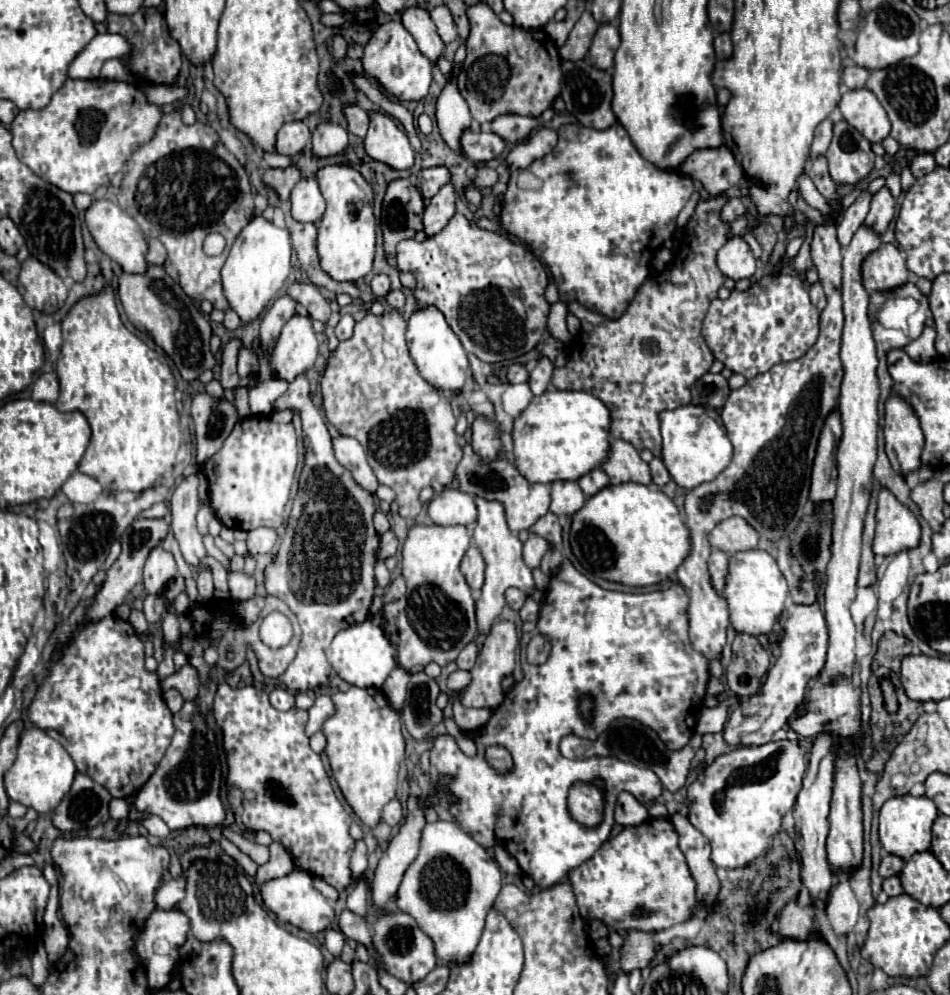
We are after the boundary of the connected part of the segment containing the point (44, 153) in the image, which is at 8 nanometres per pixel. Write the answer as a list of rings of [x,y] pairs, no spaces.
[[[72,80],[64,82],[64,86],[52,96],[50,104],[42,110],[22,110],[14,122],[10,124],[10,132],[14,136],[12,146],[18,158],[42,180],[58,186],[64,192],[78,194],[94,194],[98,186],[106,186],[116,172],[122,170],[128,154],[134,148],[148,142],[152,138],[162,110],[160,106],[152,106],[142,98],[142,90],[134,84],[126,82],[104,82],[104,80]]]

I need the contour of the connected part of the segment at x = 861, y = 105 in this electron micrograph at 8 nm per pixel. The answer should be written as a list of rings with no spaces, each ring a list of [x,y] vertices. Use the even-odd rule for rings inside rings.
[[[860,88],[844,92],[838,108],[844,114],[844,120],[868,142],[882,142],[888,136],[890,120],[886,116],[886,110],[870,90]]]

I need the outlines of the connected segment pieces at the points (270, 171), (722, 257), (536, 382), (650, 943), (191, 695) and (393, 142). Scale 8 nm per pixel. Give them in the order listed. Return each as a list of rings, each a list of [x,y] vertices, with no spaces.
[[[290,164],[288,168],[266,168],[262,180],[264,184],[272,186],[282,200],[288,200],[292,188],[300,180],[300,168],[296,164]]]
[[[738,236],[730,238],[720,250],[718,250],[718,260],[716,260],[720,272],[732,280],[744,280],[752,278],[756,272],[756,260],[752,256],[750,246]]]
[[[546,356],[538,360],[538,366],[530,372],[530,380],[528,380],[532,394],[538,396],[546,390],[548,382],[550,382],[550,376],[552,376],[552,370],[554,370],[554,364]]]
[[[630,930],[624,938],[624,946],[620,948],[620,970],[630,974],[632,970],[648,968],[660,948],[660,944],[654,940],[654,932]]]
[[[186,664],[180,672],[168,676],[168,678],[162,682],[162,688],[164,688],[164,690],[166,690],[166,688],[176,688],[176,690],[180,690],[180,694],[182,694],[184,700],[192,702],[192,700],[198,698],[198,690],[200,690],[198,674],[196,674],[196,670],[194,670],[190,664]]]
[[[376,112],[370,114],[370,128],[368,128],[368,134],[364,138],[364,148],[366,148],[366,154],[370,158],[374,158],[382,164],[388,164],[394,170],[408,170],[414,166],[414,150],[408,142],[408,136],[402,128],[396,126],[396,120],[390,116],[376,114]]]

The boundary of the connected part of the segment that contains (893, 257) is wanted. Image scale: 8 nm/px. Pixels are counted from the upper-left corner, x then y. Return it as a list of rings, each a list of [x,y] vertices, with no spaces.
[[[886,244],[876,250],[876,254],[870,254],[862,266],[864,288],[870,294],[890,292],[904,286],[908,282],[908,274],[906,262],[894,244]]]

